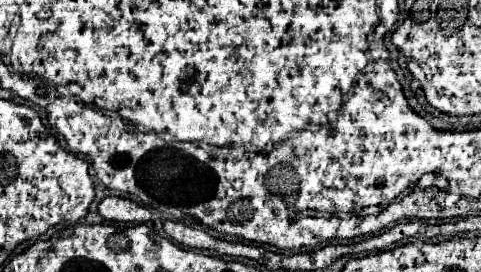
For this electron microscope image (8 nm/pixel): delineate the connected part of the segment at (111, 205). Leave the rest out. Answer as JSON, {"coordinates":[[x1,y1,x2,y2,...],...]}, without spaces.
{"coordinates":[[104,197,98,205,98,213,108,221,120,221,120,223,134,223,134,221,146,223,152,217,152,213,146,207,120,197]]}

